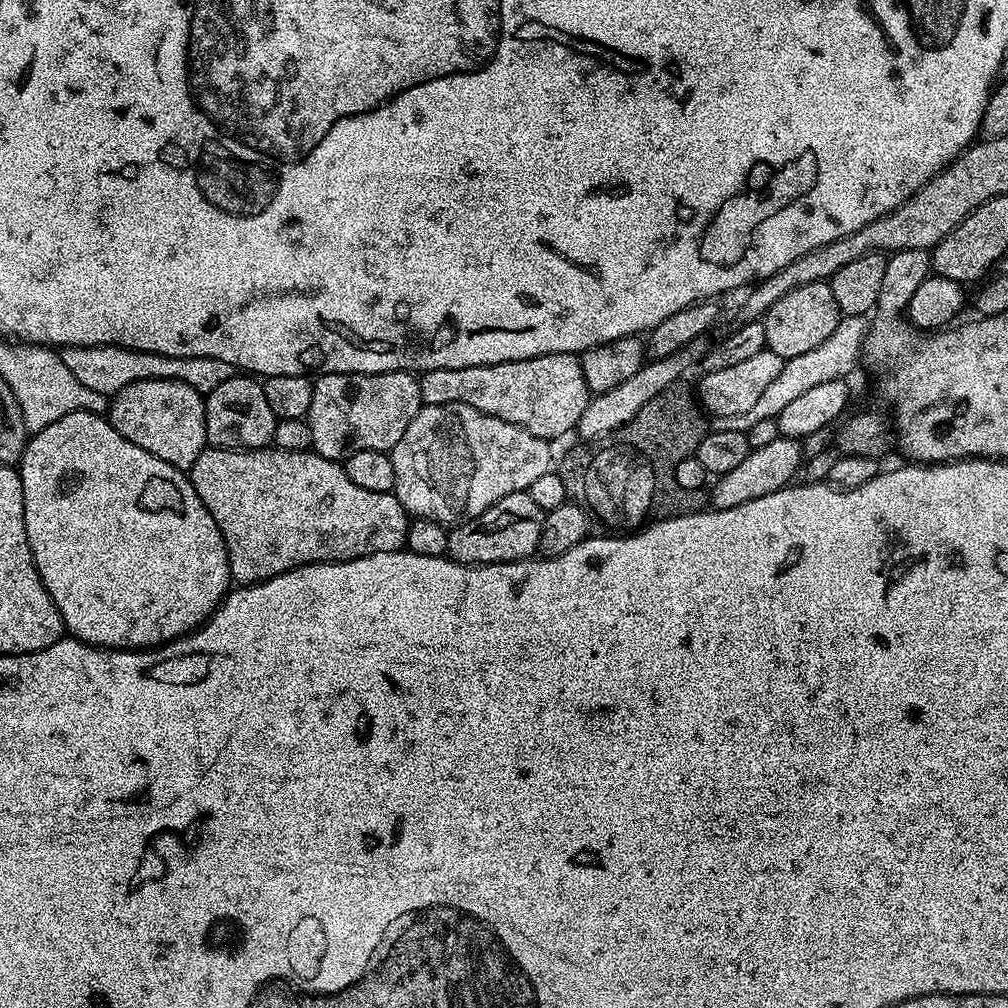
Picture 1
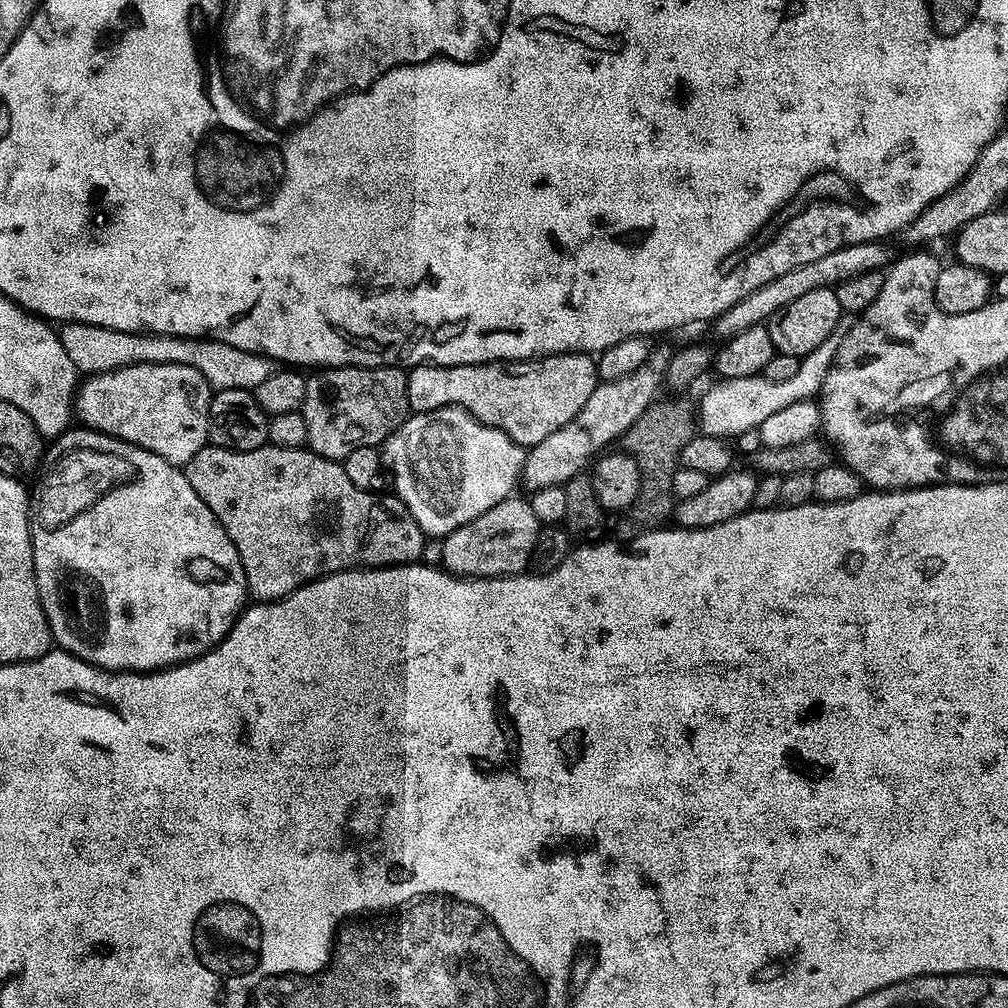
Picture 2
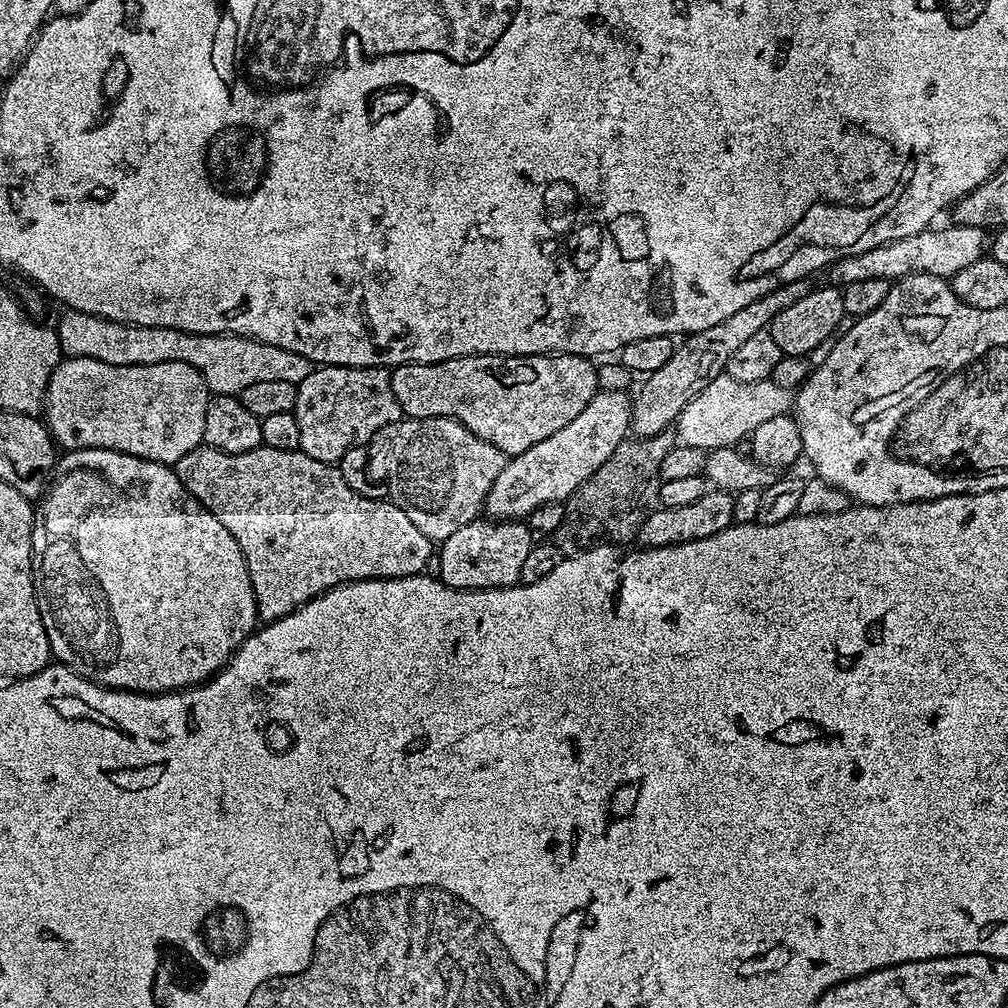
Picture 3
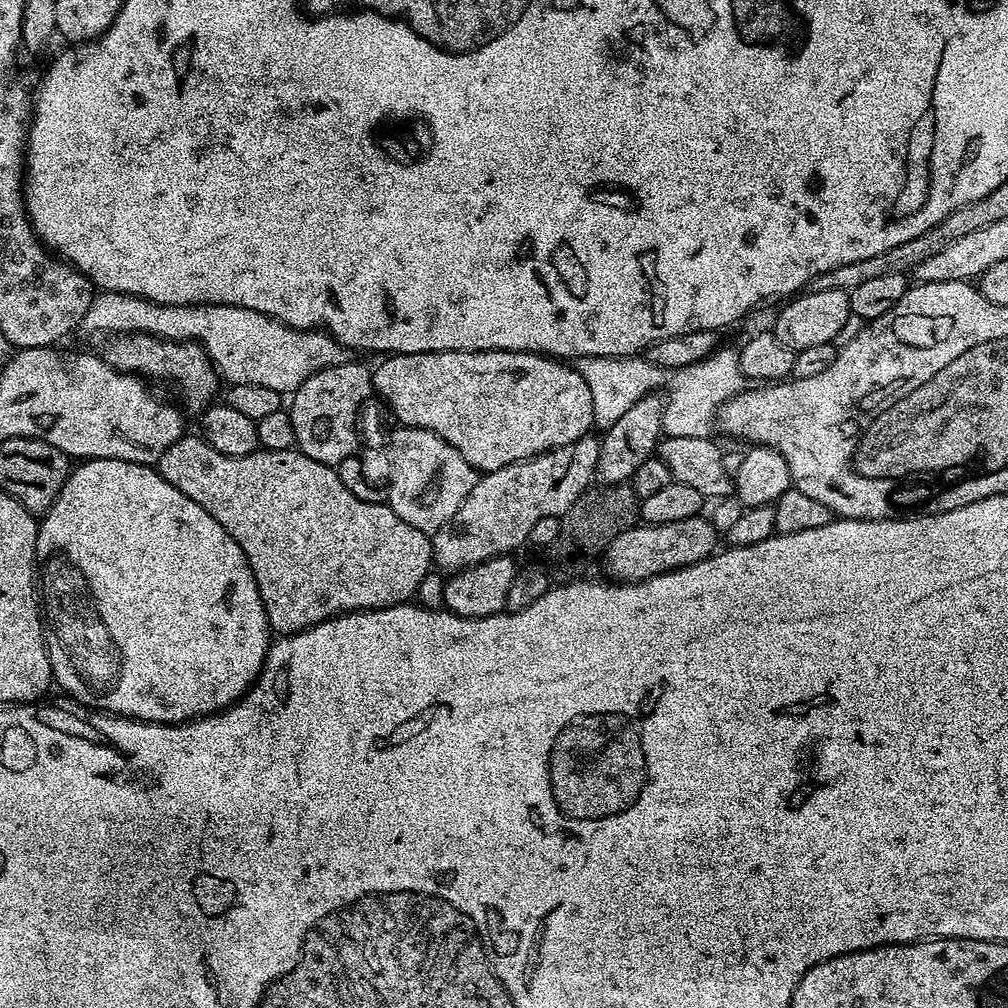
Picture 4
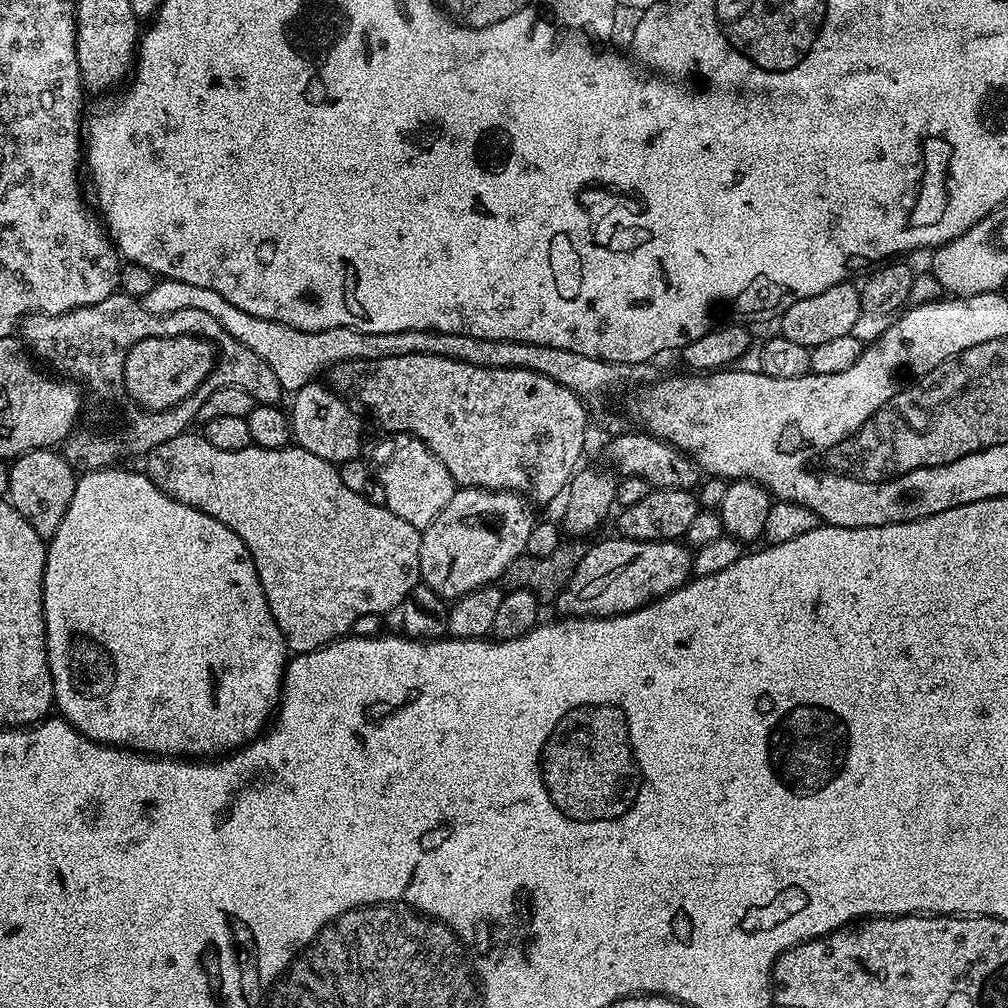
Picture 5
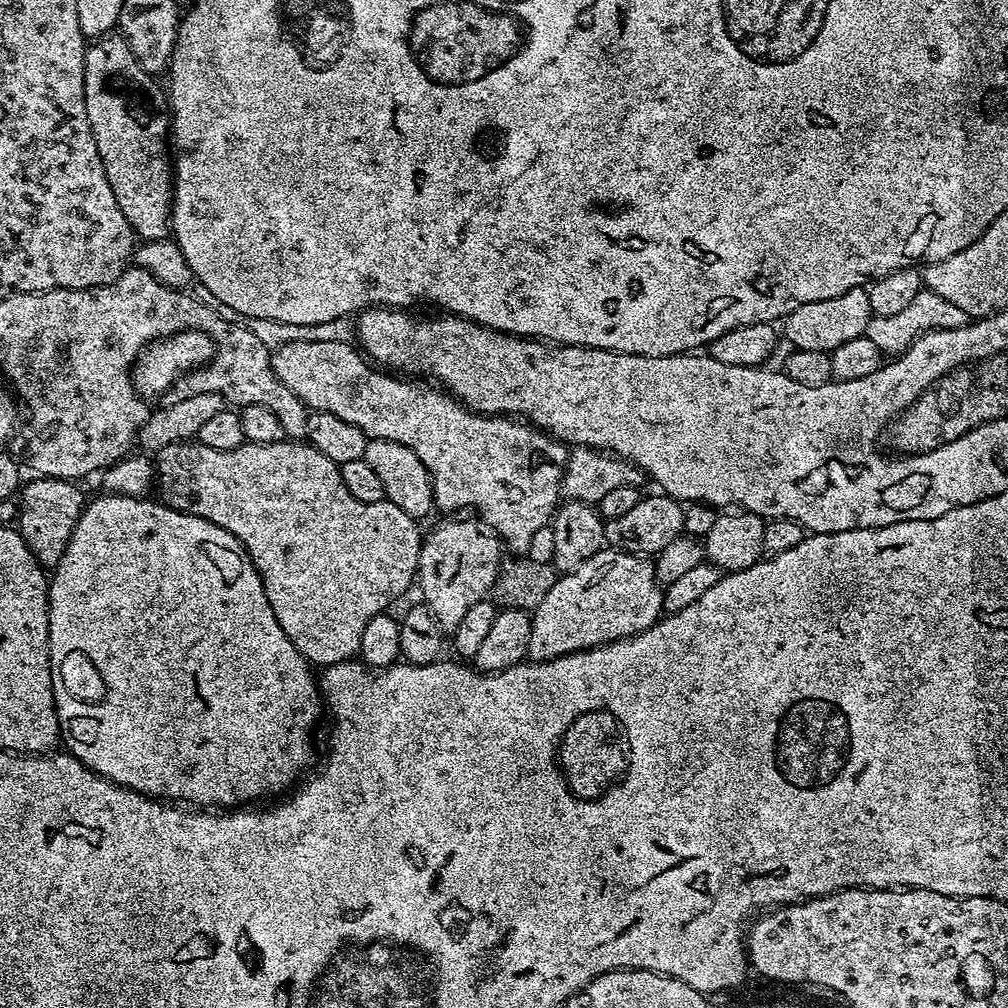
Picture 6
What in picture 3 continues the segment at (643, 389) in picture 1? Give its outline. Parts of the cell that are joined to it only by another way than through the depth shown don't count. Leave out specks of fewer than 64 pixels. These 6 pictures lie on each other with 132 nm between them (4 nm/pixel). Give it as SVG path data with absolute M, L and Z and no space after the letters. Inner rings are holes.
M949 223L948 228L936 227L926 227L918 234L910 234L910 238L898 238L894 242L883 244L874 250L866 250L862 254L843 256L827 269L826 275L836 286L843 286L850 282L866 282L866 278L882 278L895 282L904 276L919 272L950 278L958 274L958 270L970 266L970 262L978 262L985 255L985 229L953 223Z

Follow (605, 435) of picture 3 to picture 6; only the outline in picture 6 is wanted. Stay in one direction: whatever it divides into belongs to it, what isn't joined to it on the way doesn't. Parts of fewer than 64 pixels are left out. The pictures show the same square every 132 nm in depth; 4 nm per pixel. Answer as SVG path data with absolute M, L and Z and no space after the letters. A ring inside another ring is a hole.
M444 518L429 536L427 533L423 537L416 567L418 588L420 584L420 592L425 600L423 603L445 634L458 630L458 622L462 622L462 617L470 606L474 606L474 602L486 599L502 567L500 537L479 519L460 519L464 518Z

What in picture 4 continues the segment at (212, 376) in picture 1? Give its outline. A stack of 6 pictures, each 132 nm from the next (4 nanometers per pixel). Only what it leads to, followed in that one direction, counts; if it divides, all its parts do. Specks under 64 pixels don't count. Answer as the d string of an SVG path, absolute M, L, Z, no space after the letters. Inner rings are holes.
M101 291L93 295L90 306L84 317L80 319L79 331L88 336L104 336L112 338L117 334L146 332L159 340L179 340L200 345L204 349L213 368L221 381L229 385L249 384L250 386L266 386L269 390L278 390L281 394L291 394L314 374L326 370L335 364L343 364L346 360L346 349L334 337L324 330L305 330L292 328L275 316L267 316L258 310L246 310L242 306L226 306L225 304L153 304L141 296L131 296L125 292Z

